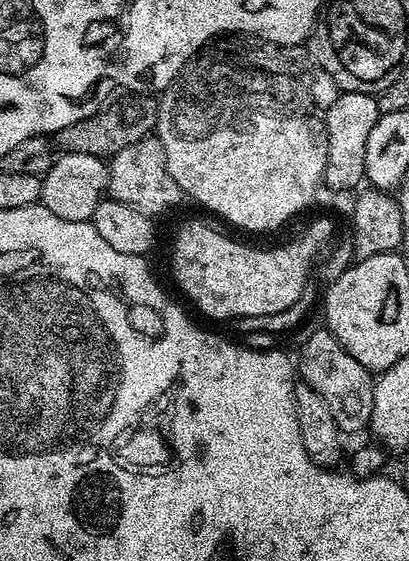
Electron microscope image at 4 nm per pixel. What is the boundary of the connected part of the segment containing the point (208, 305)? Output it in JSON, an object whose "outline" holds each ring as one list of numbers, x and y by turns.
{"outline":[[320,216,308,224,308,229,301,236,293,238,281,248,251,248,208,224,188,224,176,236,172,244,172,276,176,284,196,303,200,312,205,312,212,320,231,320,237,322,250,315,270,315,293,306,310,284,308,275,312,272,312,263,316,255,333,239,332,220]]}

